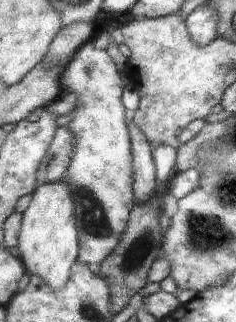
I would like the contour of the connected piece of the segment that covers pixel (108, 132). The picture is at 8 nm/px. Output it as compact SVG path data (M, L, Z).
M91 41L82 44L66 62L62 72L62 86L68 97L78 94L77 110L71 129L76 136L72 156L64 179L74 192L75 216L81 235L78 262L98 268L114 251L122 239L123 228L134 206L133 162L131 162L130 134L125 124L125 110L121 104L123 80L111 56L97 50Z

